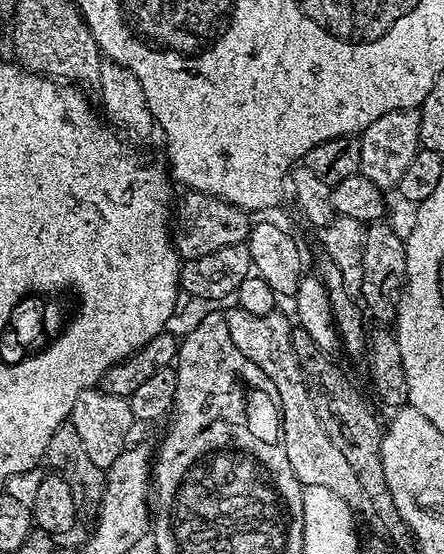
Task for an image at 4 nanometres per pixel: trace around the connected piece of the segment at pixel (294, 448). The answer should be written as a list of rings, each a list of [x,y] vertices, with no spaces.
[[[238,307],[232,309],[232,313],[226,314],[226,319],[229,335],[233,335],[233,343],[237,343],[237,351],[241,351],[245,359],[257,363],[257,367],[261,367],[261,371],[273,379],[273,387],[277,387],[285,455],[289,455],[289,467],[293,467],[293,475],[297,475],[302,486],[329,487],[333,495],[341,495],[348,505],[358,506],[361,494],[357,475],[353,475],[353,467],[349,467],[341,451],[333,447],[333,439],[325,435],[325,427],[321,427],[321,419],[317,419],[317,411],[313,411],[313,399],[309,399],[305,375],[301,375],[301,363],[297,363],[297,355],[293,355],[292,318],[287,318],[280,311],[249,313]]]

